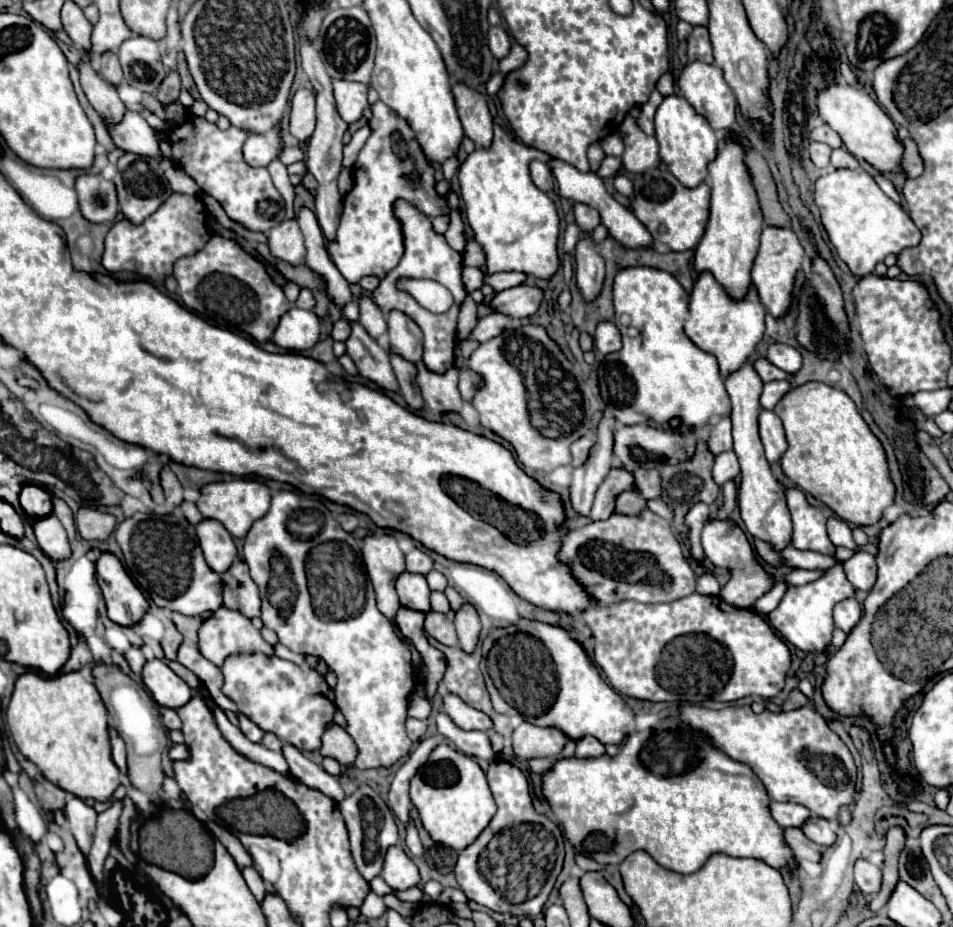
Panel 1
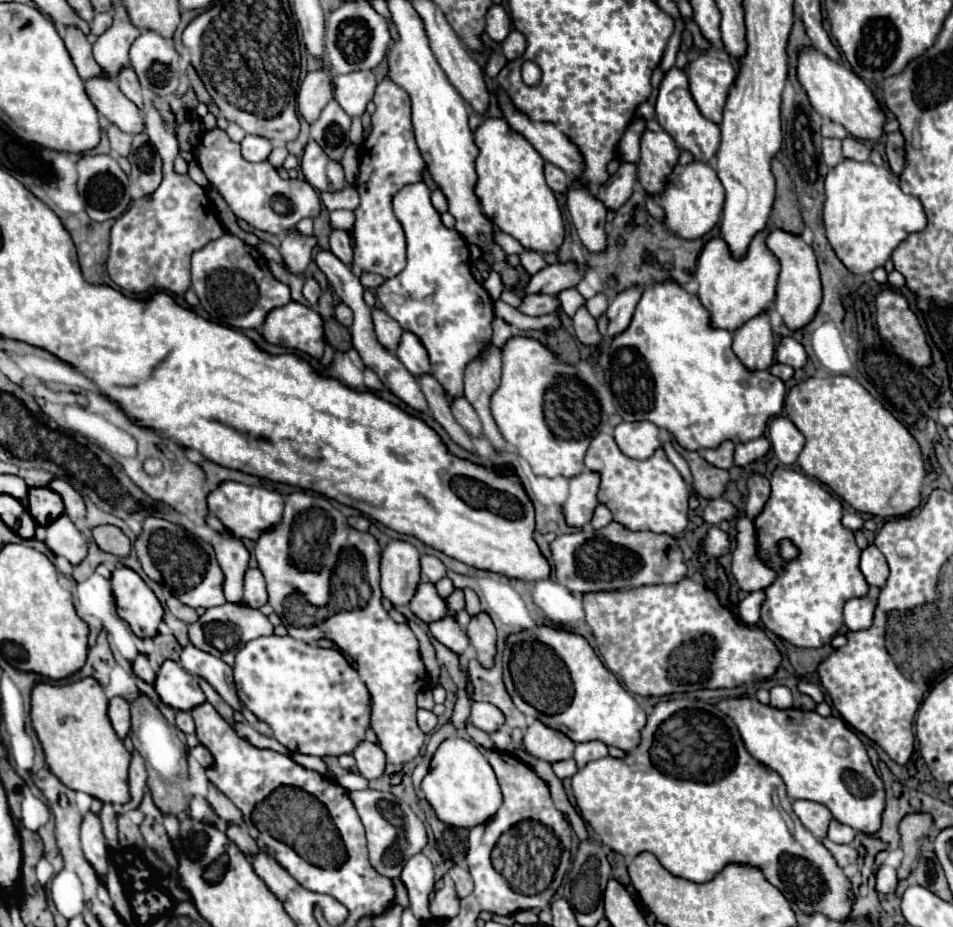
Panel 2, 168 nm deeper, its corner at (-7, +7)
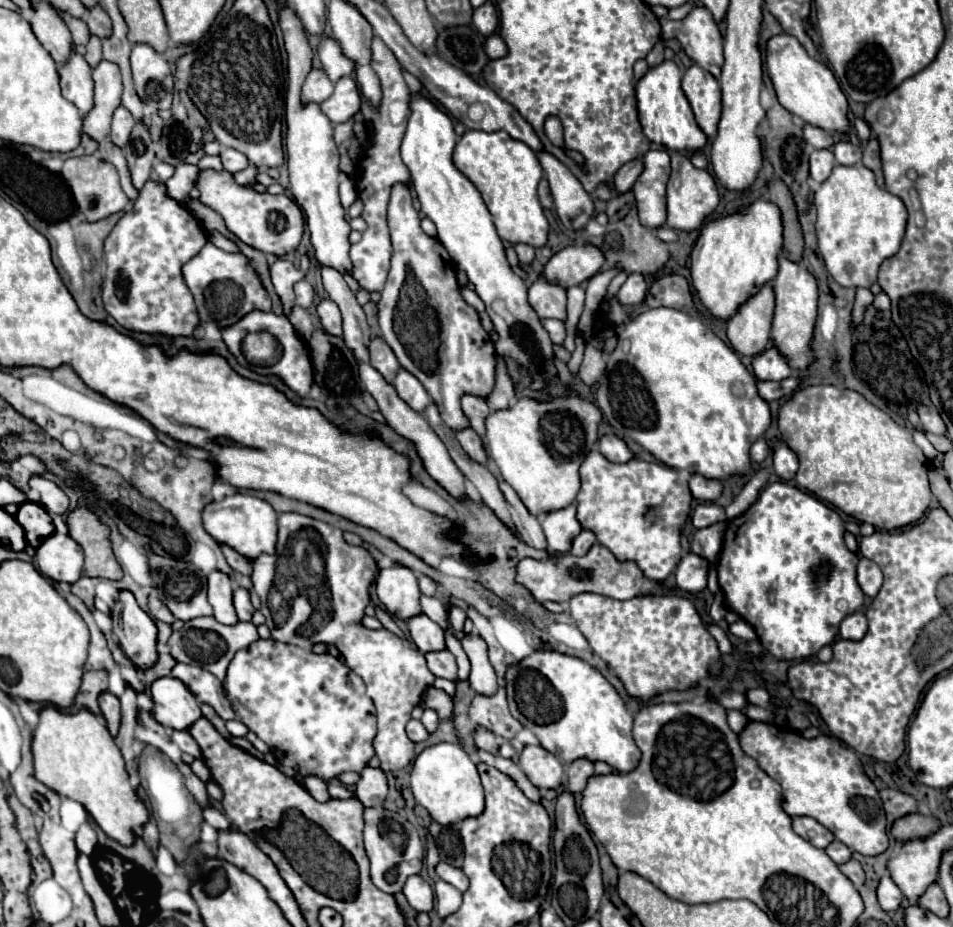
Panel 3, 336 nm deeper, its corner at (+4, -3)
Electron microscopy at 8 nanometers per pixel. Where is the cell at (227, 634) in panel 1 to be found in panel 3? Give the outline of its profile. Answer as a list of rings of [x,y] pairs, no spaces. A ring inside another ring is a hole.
[[[213,616],[209,618],[195,618],[191,622],[185,622],[181,630],[173,632],[169,638],[169,654],[183,664],[193,664],[193,666],[201,666],[205,670],[209,670],[211,674],[215,674],[221,682],[225,680],[225,672],[229,662],[233,660],[235,652],[243,646],[249,646],[251,642],[257,642],[259,634],[255,624],[251,622],[239,622],[235,626],[223,626],[221,622],[217,622]]]

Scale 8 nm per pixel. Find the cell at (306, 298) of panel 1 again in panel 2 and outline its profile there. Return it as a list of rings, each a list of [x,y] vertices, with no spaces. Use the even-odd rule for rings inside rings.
[[[308,278],[308,280],[304,282],[304,298],[310,302],[310,306],[312,306],[312,308],[316,308],[318,298],[320,298],[320,286],[318,286],[318,282],[316,282],[316,280]]]

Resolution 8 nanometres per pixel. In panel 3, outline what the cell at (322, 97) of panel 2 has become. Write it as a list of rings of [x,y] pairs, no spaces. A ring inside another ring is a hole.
[[[311,70],[303,84],[303,102],[323,102],[333,94],[333,82],[323,70]]]

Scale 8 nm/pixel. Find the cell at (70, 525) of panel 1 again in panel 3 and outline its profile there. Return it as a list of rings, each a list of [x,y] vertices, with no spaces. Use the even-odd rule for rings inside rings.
[[[31,476],[29,486],[39,490],[41,494],[41,504],[51,512],[51,514],[65,514],[69,510],[69,498],[67,494],[51,480],[43,478],[43,476]]]

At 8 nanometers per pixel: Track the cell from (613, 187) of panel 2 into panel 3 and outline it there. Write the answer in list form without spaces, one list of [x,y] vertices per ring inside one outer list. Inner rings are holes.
[[[635,158],[635,160],[629,160],[627,164],[623,164],[615,176],[615,188],[619,194],[631,190],[631,186],[635,184],[635,180],[639,178],[639,174],[643,172],[643,160],[641,158]]]

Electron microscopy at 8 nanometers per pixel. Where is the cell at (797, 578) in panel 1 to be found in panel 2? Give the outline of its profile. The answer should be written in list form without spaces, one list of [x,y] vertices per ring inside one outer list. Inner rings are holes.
[[[736,524],[736,528],[738,548],[734,550],[732,574],[738,586],[746,592],[768,588],[778,578],[778,572],[758,556],[758,538],[754,524]]]

